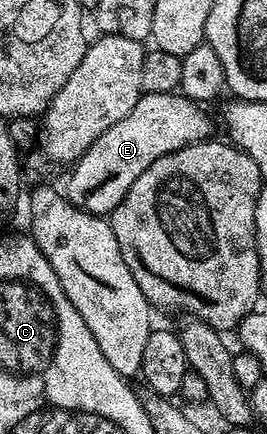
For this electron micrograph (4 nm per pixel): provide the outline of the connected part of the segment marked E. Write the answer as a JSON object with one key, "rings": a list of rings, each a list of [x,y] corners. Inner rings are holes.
{"rings":[[[147,92],[142,94],[125,118],[116,122],[110,129],[107,129],[96,138],[90,148],[86,150],[72,165],[73,173],[69,181],[63,187],[63,195],[72,202],[76,208],[84,212],[90,212],[93,216],[108,217],[123,202],[127,190],[163,154],[171,154],[183,146],[197,144],[201,140],[210,139],[214,135],[213,124],[209,121],[206,109],[198,104],[196,100],[188,100],[187,97],[177,92]]]}

